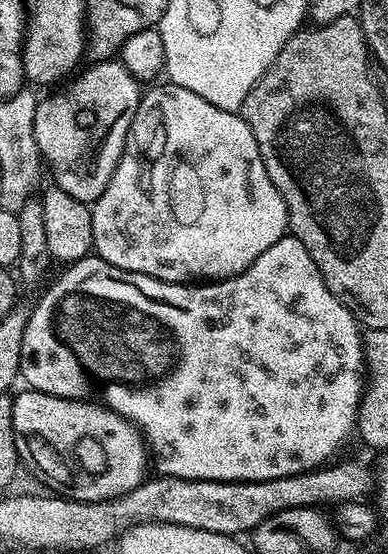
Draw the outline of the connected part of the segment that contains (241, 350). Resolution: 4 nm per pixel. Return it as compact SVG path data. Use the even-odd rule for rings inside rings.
M285 236L277 240L269 252L261 252L261 256L257 256L245 272L206 284L162 282L141 272L117 268L98 256L88 256L80 262L70 263L64 270L67 271L55 283L52 281L42 291L43 299L35 307L30 307L25 340L21 340L19 373L22 381L30 389L58 398L94 400L114 414L119 414L142 435L154 469L156 466L160 475L214 482L264 482L303 474L306 470L317 470L328 465L338 455L335 453L356 433L359 403L365 391L364 331L352 310L341 304L333 292L329 292L313 256L309 256L301 240Z

